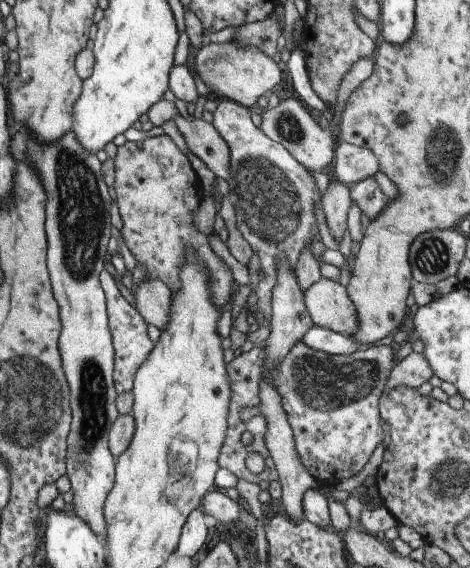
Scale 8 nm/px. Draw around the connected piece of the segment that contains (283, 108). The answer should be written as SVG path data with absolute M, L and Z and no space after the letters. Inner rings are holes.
M295 97L280 99L277 107L266 108L261 114L262 123L260 129L262 133L283 145L296 161L299 161L308 170L315 172L327 172L331 168L335 148L339 141L332 137L329 128L322 128L318 121L312 117L308 106Z

